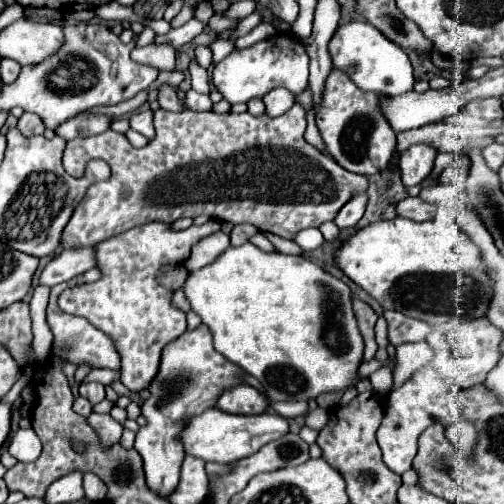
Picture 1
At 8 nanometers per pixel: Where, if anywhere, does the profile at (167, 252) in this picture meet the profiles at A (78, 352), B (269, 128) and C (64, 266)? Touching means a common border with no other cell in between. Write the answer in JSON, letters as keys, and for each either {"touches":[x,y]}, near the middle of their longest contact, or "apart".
{"A":{"touches":[86,318]},"B":{"touches":[132,228]},"C":{"touches":[95,256]}}

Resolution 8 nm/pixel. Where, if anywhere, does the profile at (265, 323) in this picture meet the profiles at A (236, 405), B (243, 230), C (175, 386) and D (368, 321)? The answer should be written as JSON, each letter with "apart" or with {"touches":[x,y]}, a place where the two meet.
{"A":{"touches":[267,396]},"B":{"touches":[239,245]},"C":{"touches":[219,352]},"D":{"touches":[358,329]}}

